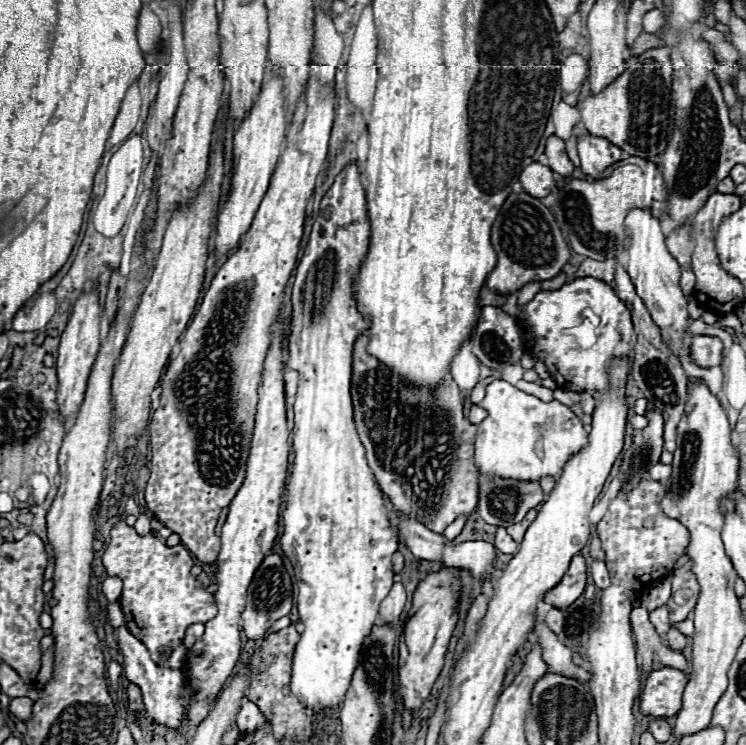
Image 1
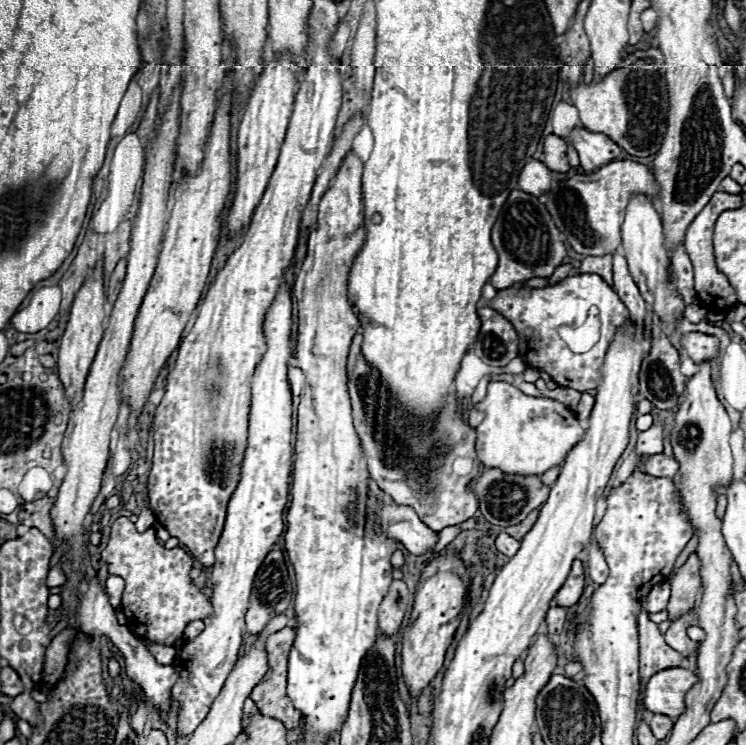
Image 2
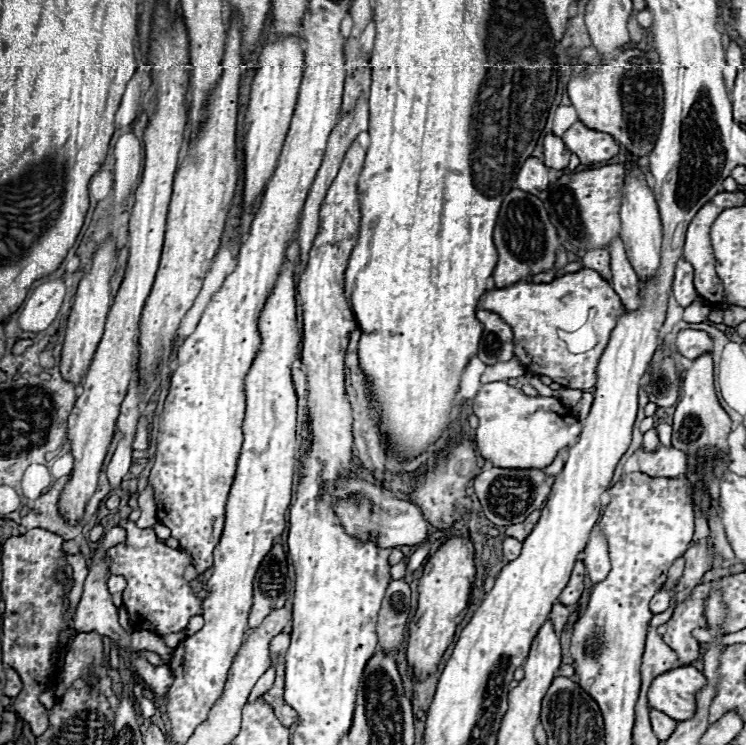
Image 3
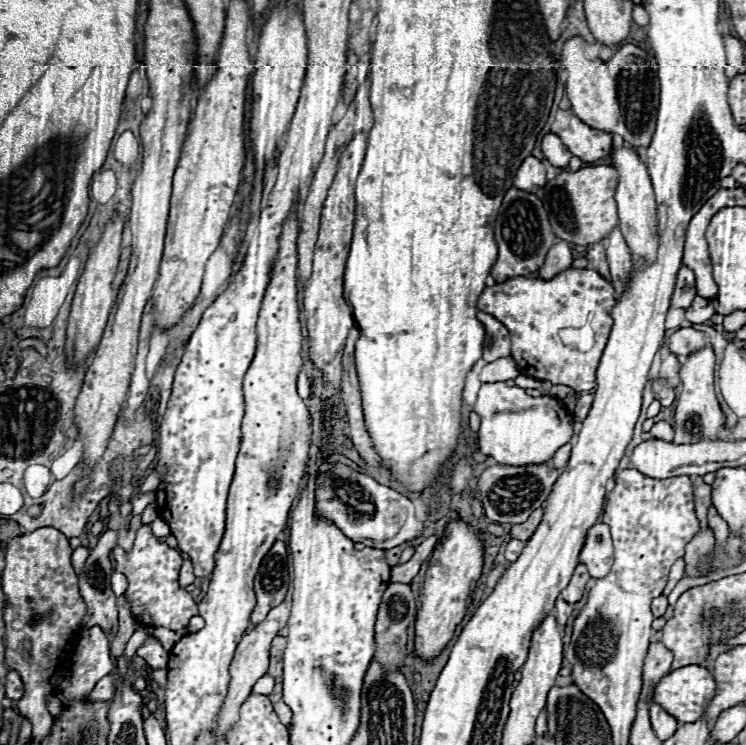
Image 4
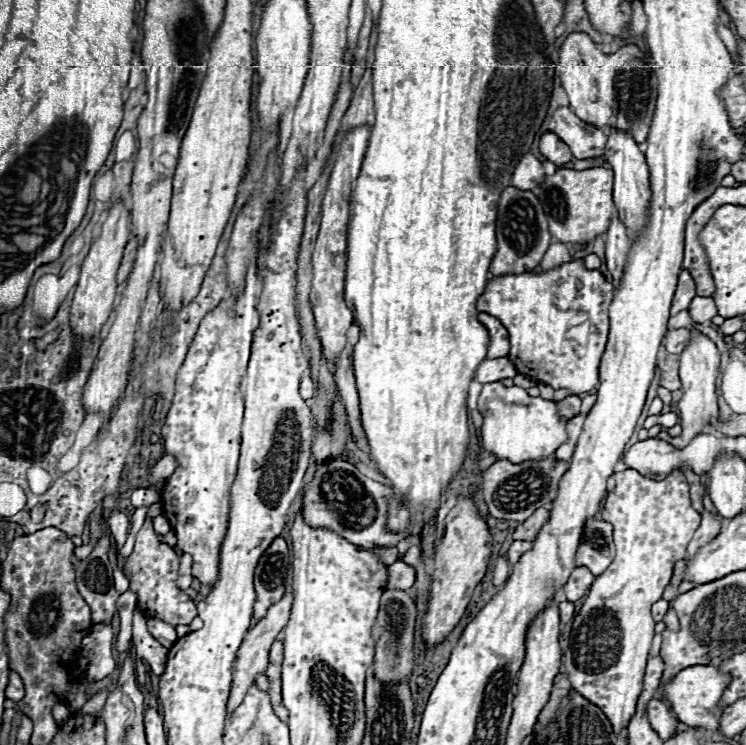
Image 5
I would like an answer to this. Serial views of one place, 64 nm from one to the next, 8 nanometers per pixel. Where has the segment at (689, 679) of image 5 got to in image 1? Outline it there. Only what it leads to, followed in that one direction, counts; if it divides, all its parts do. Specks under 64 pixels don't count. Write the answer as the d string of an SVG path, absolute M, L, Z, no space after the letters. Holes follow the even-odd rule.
M662 668L650 672L640 694L642 714L652 714L656 718L668 718L678 714L682 708L682 692L686 684L688 674L676 668Z

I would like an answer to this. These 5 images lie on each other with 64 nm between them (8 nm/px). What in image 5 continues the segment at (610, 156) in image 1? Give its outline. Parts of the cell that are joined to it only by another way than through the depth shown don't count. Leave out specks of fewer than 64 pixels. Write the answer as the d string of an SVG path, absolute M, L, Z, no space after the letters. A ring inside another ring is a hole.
M568 106L558 108L552 114L556 128L554 134L570 146L574 158L594 158L594 156L602 156L604 154L604 146L606 146L606 132L582 122Z

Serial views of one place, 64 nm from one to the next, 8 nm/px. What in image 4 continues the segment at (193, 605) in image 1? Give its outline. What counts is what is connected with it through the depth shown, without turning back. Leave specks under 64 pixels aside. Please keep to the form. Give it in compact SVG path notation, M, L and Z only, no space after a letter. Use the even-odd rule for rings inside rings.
M144 524L136 532L136 540L130 552L124 552L122 548L114 548L112 554L116 560L116 570L122 572L130 582L126 590L126 598L130 600L132 614L138 622L142 622L144 626L164 626L170 630L180 630L186 628L190 618L198 614L198 604L194 602L190 592L186 592L178 584L178 572L184 562L182 554L170 548L168 544L160 542L152 534L148 524Z

